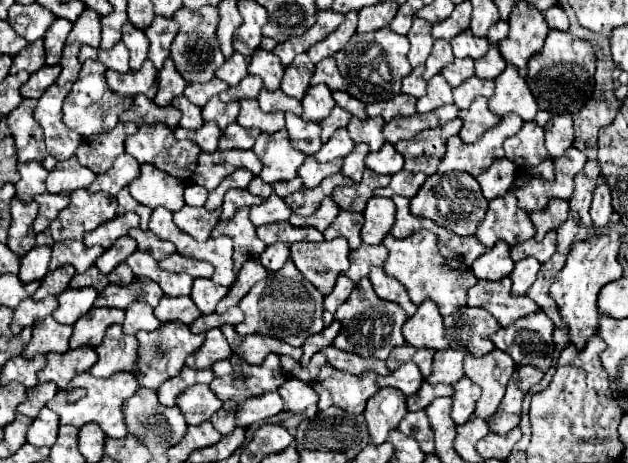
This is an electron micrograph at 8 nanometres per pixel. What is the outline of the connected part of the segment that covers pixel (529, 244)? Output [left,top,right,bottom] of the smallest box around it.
[510,231,556,263]

